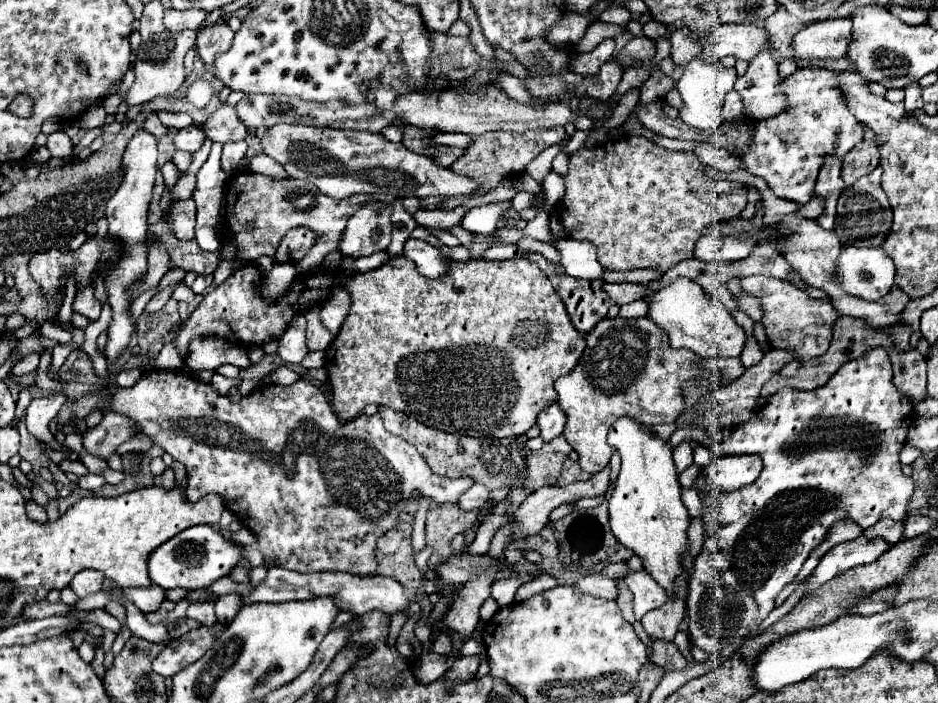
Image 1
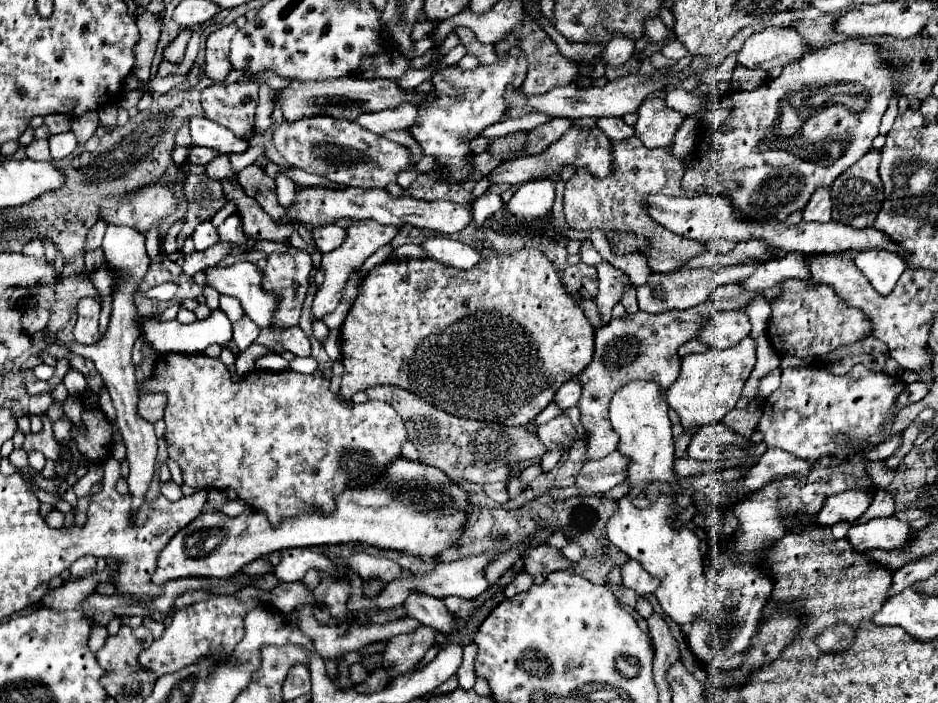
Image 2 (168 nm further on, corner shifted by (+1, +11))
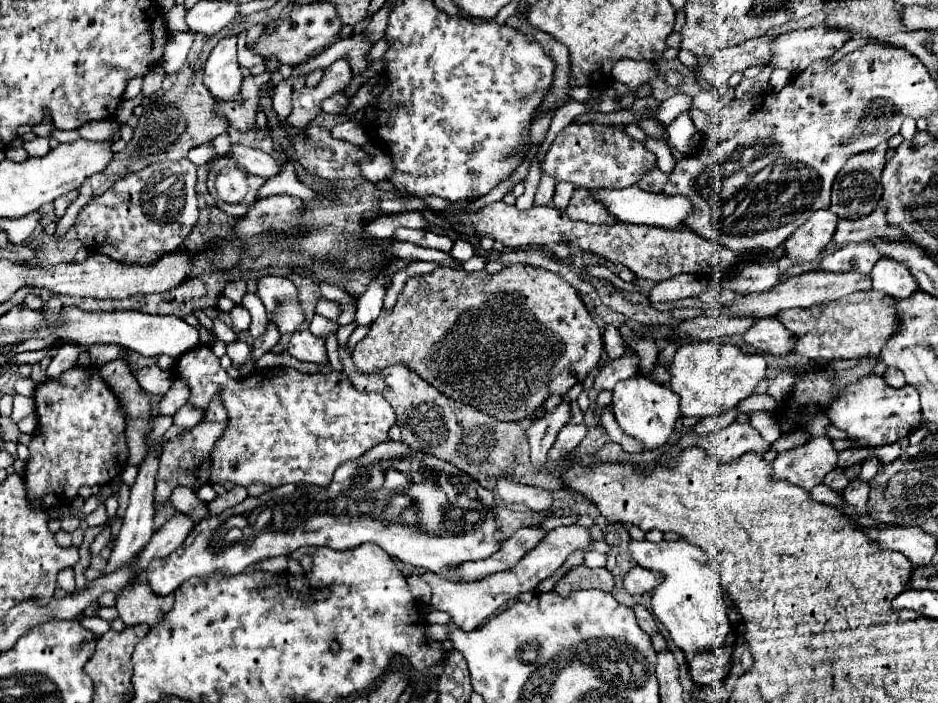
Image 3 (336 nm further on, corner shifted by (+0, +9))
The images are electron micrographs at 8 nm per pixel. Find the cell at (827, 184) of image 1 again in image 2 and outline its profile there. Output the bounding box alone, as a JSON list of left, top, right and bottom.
[804,187,832,223]

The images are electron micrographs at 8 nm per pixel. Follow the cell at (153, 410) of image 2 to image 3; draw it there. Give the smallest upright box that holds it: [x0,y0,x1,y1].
[159,381,189,415]

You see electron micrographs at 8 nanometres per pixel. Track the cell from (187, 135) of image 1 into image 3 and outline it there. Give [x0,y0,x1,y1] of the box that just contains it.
[231,145,283,179]

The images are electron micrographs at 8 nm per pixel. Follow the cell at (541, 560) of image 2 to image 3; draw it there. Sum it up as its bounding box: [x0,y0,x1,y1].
[555,567,615,597]

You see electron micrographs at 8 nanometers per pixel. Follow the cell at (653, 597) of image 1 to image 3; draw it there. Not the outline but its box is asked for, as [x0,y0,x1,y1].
[625,567,663,595]

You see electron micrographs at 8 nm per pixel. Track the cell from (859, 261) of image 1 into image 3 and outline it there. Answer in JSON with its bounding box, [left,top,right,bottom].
[871,257,919,299]

